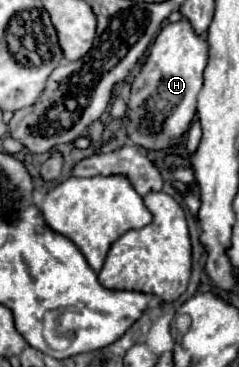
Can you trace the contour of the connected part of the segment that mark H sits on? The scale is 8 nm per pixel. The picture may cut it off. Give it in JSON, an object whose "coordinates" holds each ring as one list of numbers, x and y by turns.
{"coordinates":[[188,19,166,23,148,51,148,59,132,83,132,97,126,111,126,129,132,143,146,149,166,151,180,141,196,113,196,97,202,89,202,73,208,61,208,43,194,31]]}

